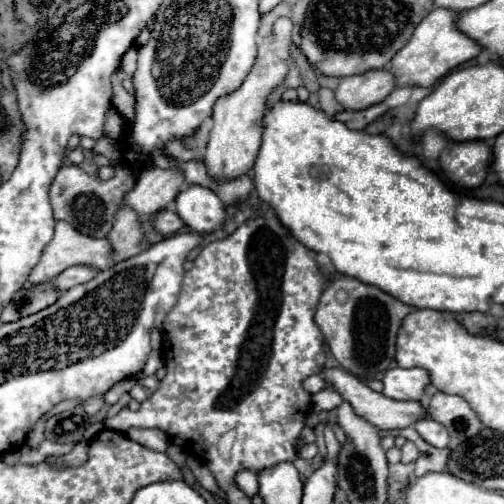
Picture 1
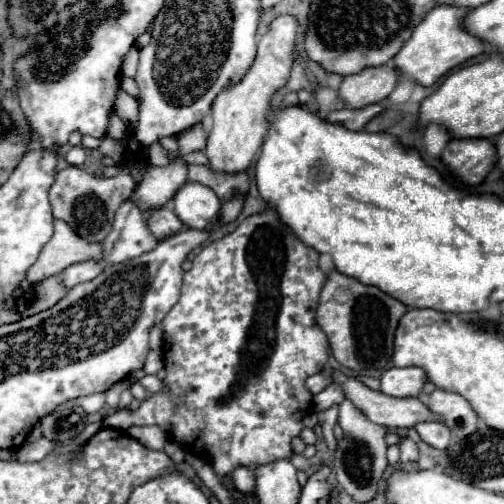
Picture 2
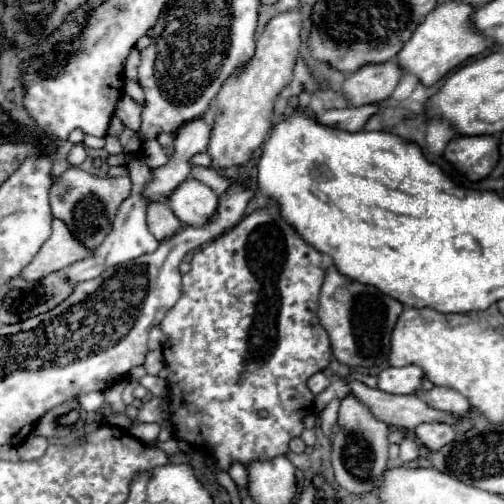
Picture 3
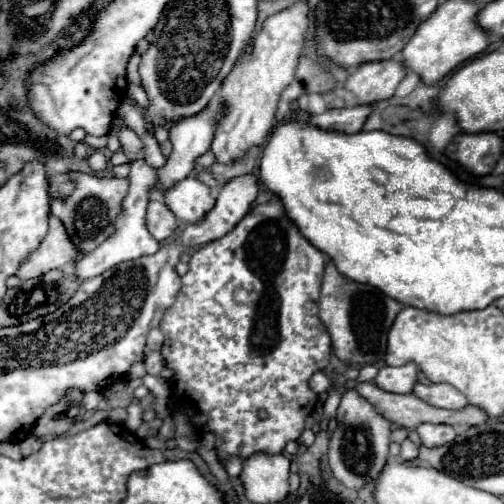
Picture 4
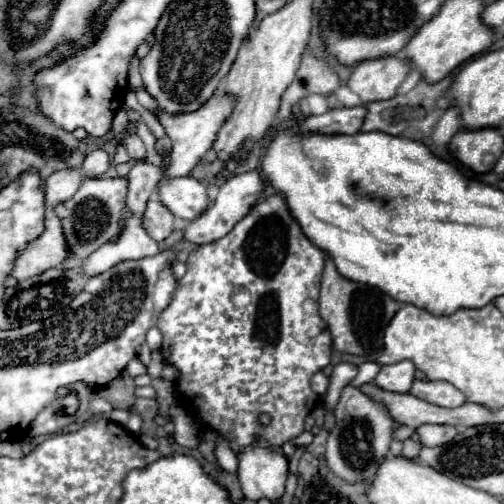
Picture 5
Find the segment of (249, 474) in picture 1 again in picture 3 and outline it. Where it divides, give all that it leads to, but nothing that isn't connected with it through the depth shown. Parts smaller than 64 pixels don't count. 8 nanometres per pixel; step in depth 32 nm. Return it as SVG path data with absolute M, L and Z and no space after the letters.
M232 462L230 468L228 468L228 474L232 476L232 480L234 480L238 486L242 486L242 488L248 486L248 474L246 474L246 466L244 466L244 464Z

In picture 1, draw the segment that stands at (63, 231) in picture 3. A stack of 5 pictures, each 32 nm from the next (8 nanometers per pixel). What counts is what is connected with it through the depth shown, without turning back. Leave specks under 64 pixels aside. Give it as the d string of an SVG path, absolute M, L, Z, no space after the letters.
M56 222L54 238L48 242L48 246L44 246L42 258L36 264L36 268L32 268L28 280L32 284L42 284L42 282L48 282L50 278L56 278L60 272L64 272L66 268L76 266L76 264L90 264L100 270L112 266L114 262L110 258L110 244L108 244L108 240L96 240L96 238L88 238L88 236L80 234L68 222Z

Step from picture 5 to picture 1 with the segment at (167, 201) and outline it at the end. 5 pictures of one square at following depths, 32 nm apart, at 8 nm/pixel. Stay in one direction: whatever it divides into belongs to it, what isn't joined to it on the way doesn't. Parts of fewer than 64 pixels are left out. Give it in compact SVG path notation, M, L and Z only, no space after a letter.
M190 184L186 190L178 192L174 210L188 228L202 234L218 230L226 220L224 202L210 188L198 184Z

